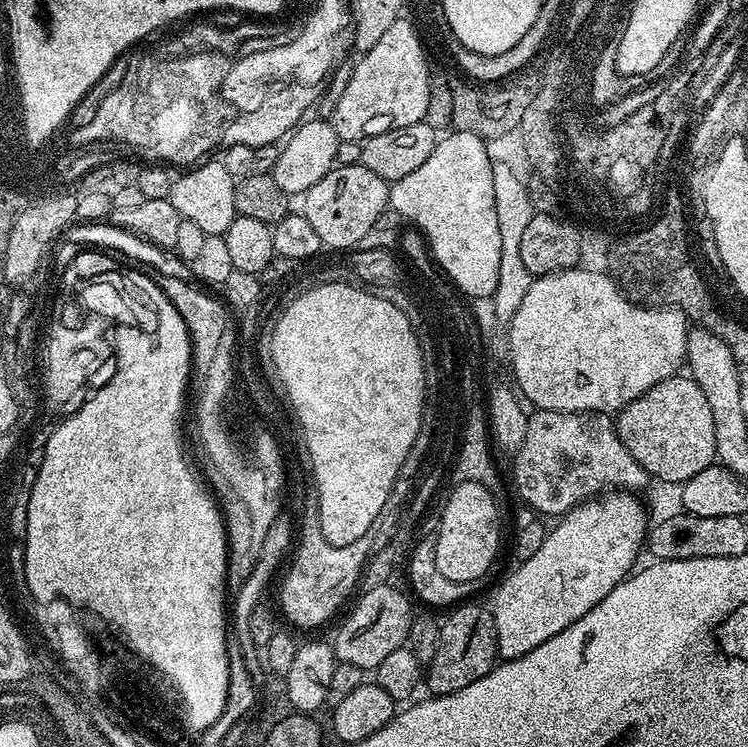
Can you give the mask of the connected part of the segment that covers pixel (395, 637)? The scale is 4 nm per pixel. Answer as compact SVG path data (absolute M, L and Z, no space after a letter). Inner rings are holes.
M380 588L372 592L357 608L355 616L343 617L340 629L334 632L334 647L339 663L358 666L365 670L375 670L390 653L405 647L404 632L408 627L408 605L396 592Z

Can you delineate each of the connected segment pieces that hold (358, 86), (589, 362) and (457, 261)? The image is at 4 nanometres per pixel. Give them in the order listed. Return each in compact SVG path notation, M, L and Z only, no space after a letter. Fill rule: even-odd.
M396 18L394 26L370 46L370 50L359 57L360 61L352 68L340 97L336 100L336 109L330 115L330 123L336 129L336 135L341 140L363 141L365 136L382 134L391 128L398 126L410 126L419 124L428 115L430 96L432 90L433 73L428 73L428 56L423 43L416 43L415 36L411 35L409 19Z
M577 266L537 276L506 328L512 372L516 375L515 387L529 405L536 404L532 406L540 410L616 414L634 398L650 390L650 386L681 371L686 360L689 329L690 320L683 309L636 303L606 273Z
M467 130L459 131L444 134L449 136L441 135L434 146L434 154L430 154L430 158L426 158L418 170L391 185L390 205L404 216L409 225L423 233L440 272L452 282L458 293L487 301L498 286L498 268L502 262L502 230L498 228L494 194L496 172L488 157L485 137Z

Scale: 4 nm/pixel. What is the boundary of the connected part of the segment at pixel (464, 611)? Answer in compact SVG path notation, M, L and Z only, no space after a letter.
M464 602L453 607L443 617L438 638L438 650L434 650L434 658L426 665L426 688L434 696L449 696L462 686L470 686L470 682L478 682L498 663L496 651L496 627L491 611L480 604Z

